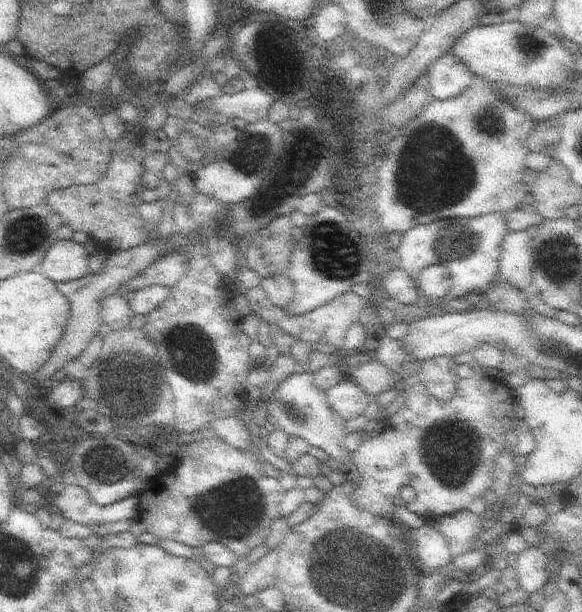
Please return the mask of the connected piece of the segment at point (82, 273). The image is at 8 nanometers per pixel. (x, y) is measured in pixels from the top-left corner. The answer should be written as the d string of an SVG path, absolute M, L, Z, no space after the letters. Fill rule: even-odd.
M55 241L43 263L41 263L41 273L51 279L55 285L57 283L71 283L83 277L89 277L89 259L91 251L89 247L71 241Z

